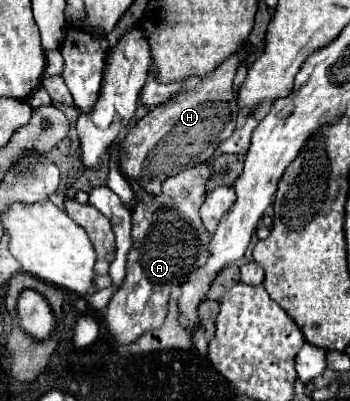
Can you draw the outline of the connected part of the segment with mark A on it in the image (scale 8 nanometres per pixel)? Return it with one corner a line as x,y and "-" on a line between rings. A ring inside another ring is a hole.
205,163
185,169
167,177
157,197
145,195
131,181
137,193
137,207
133,209
133,249
127,255
127,275
113,293
103,317
115,345
131,345
145,331
161,327
173,285
181,285
209,257
211,235
201,227
199,207
205,199
205,183
211,173
211,167

